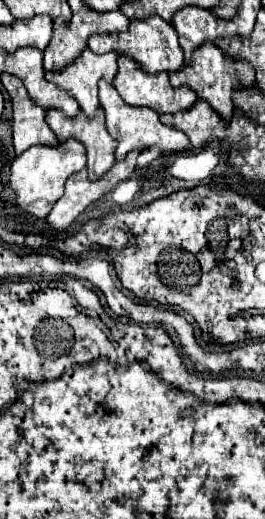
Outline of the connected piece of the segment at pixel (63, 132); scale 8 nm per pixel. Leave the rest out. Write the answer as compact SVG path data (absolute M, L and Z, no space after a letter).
M101 108L95 112L95 118L87 118L83 112L79 112L77 118L67 118L59 110L49 110L47 124L57 134L59 142L77 138L85 144L91 180L103 176L115 164L115 138L111 138L105 128L105 114Z

